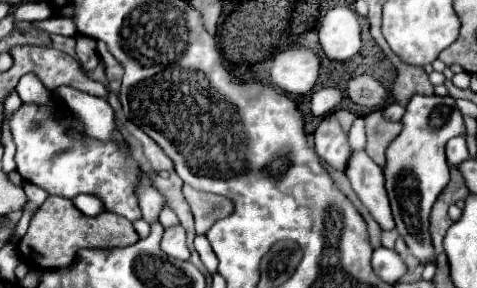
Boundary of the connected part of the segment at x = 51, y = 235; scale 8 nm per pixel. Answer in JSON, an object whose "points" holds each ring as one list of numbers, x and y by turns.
{"points":[[48,196,30,221,26,234,18,242,18,249,28,268,50,270,50,268,66,268,74,262,76,252,80,248,124,248,138,242,138,234,122,216,84,216,72,200,62,196]]}

